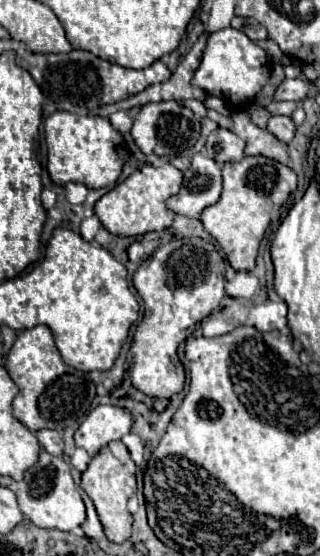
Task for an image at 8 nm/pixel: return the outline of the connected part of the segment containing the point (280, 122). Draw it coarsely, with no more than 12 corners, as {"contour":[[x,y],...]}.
{"contour":[[271,117],[267,129],[289,143],[295,137],[291,117]]}

